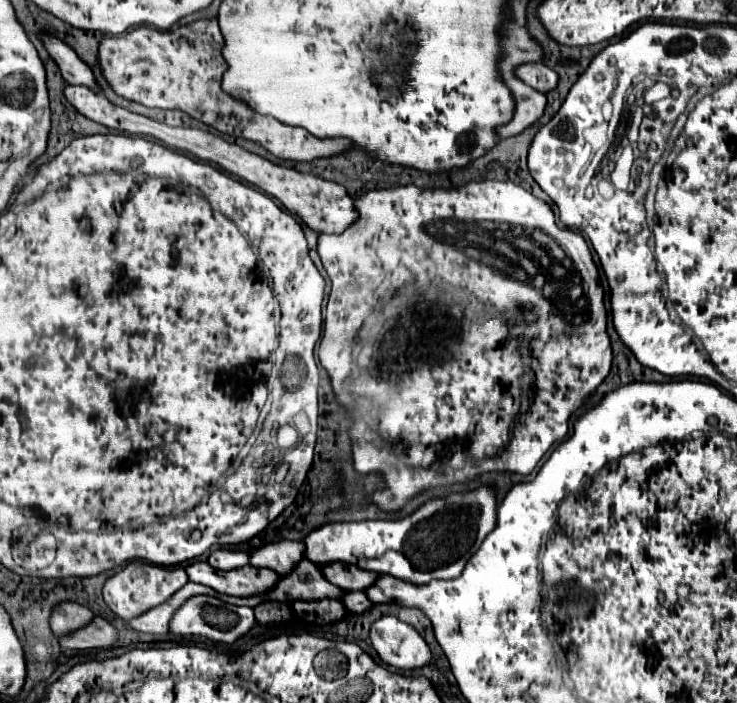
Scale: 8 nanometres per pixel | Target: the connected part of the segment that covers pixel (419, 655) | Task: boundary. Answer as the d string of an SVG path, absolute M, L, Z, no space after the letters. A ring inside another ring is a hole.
M381 617L369 631L373 649L383 663L397 669L417 669L431 661L431 651L423 637L397 617Z

